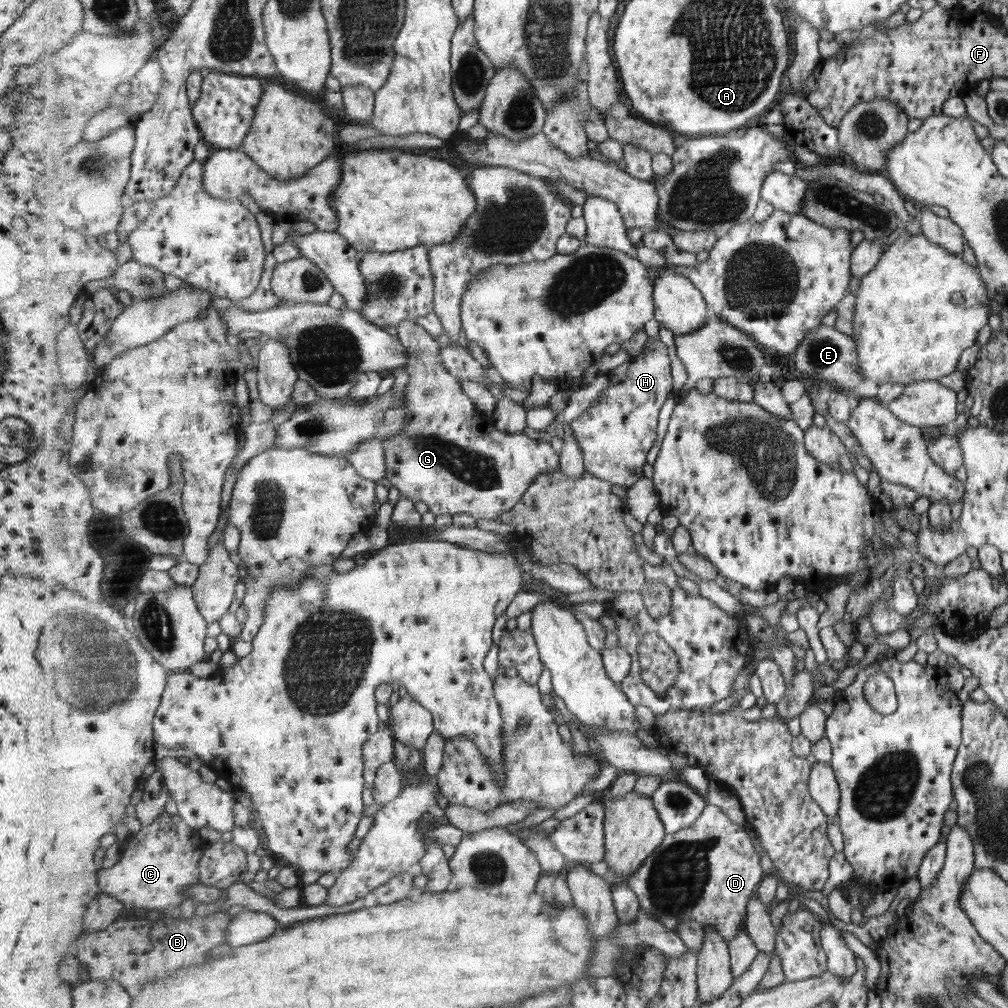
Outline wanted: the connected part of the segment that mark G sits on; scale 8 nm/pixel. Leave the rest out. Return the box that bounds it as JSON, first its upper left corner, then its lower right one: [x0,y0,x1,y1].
[383,320,560,520]

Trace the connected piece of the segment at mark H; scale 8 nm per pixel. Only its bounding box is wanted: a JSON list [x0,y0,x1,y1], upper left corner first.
[570,338,673,487]

